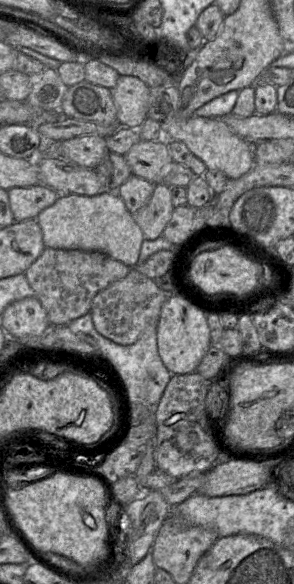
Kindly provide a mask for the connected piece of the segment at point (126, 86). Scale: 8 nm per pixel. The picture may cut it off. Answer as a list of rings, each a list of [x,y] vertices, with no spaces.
[[[120,75],[116,85],[111,88],[112,97],[117,109],[117,121],[120,126],[139,128],[147,118],[149,109],[150,87],[141,79],[131,75]]]

